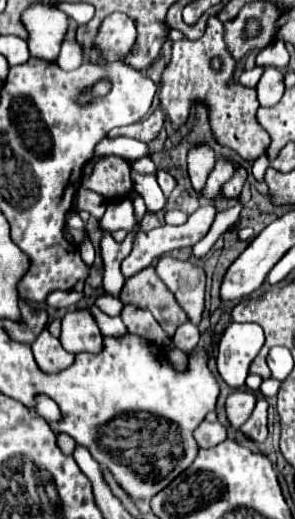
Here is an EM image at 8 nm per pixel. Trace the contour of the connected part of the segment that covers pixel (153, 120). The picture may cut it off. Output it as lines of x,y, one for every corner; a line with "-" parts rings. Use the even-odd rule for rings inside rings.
210,18
206,34
200,40
196,40
196,42
190,42
190,40
172,42
172,58
162,72
158,108
148,118
144,118
142,124
122,126
120,132
112,132
112,134
108,134
108,138
128,136
128,138
152,142
158,136
158,132
166,120
170,120
170,124
176,122
176,126
172,124
172,128
178,130
182,124
186,124
192,106
200,102
208,108
210,128
212,128
212,134
216,136
218,144
238,152
244,160
256,160
258,156
266,154
266,148
270,144
270,136
256,122
258,100
256,100
254,88
246,88
246,86
234,82
234,68
236,66
238,66
238,60
234,60
230,56
230,50
226,48
226,42
224,42
224,24
218,18
-
214,56
222,56
222,60
224,60
224,66
220,72
210,68
210,58
214,58

